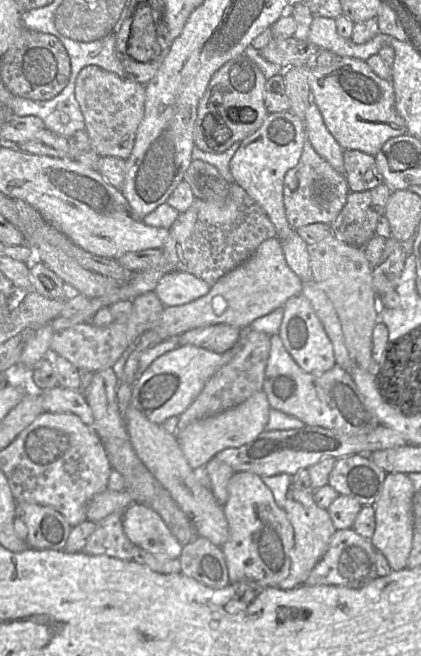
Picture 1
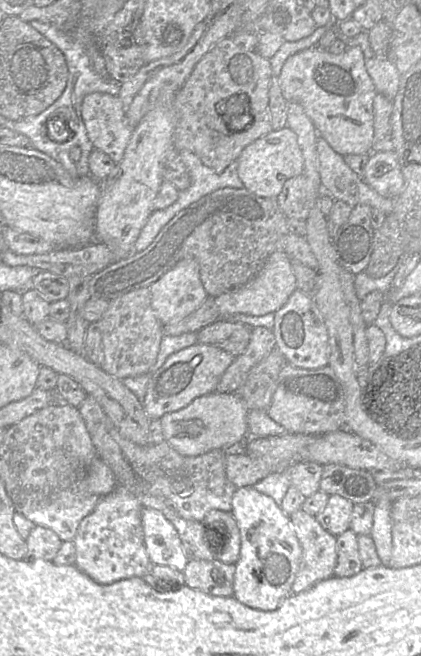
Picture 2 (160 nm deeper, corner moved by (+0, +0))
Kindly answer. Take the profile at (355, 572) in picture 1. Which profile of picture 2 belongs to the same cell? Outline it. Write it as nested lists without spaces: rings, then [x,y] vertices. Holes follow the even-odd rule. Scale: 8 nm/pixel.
[[[350,529],[337,536],[337,562],[333,576],[339,578],[351,577],[363,569],[359,556],[357,538],[358,535]]]

